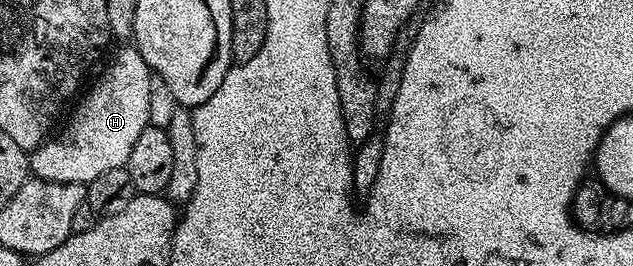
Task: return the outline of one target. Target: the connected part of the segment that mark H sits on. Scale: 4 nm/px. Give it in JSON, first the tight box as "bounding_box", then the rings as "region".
{"bounding_box":[30,44,152,182],"region":[[[126,44],[123,50],[114,54],[110,67],[98,78],[98,83],[81,95],[82,103],[74,110],[70,123],[59,129],[49,140],[42,143],[30,154],[30,173],[33,177],[42,178],[45,182],[80,182],[96,180],[100,172],[112,172],[112,168],[123,168],[128,156],[132,156],[132,148],[140,137],[140,132],[150,125],[148,116],[148,92],[152,71],[150,65],[140,56],[137,46]]]}

